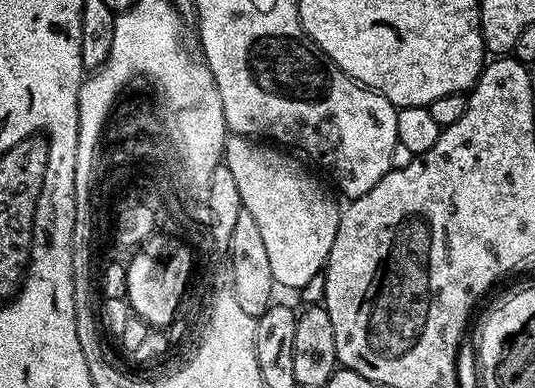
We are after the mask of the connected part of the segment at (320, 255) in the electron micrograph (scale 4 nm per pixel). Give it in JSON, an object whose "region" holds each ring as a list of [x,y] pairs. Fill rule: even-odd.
{"region":[[[232,135],[225,140],[222,164],[234,175],[243,212],[254,215],[254,223],[262,231],[273,282],[299,291],[327,266],[342,209],[311,173],[313,170],[291,156],[295,157],[283,148]]]}

